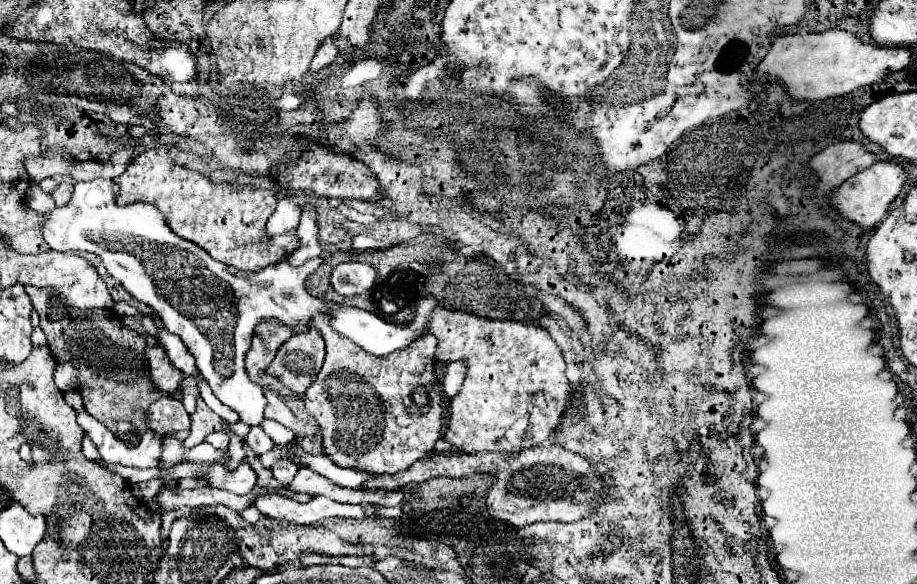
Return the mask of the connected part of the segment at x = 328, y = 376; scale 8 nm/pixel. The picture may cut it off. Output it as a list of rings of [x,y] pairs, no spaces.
[[[317,314],[313,326],[327,344],[327,356],[303,400],[307,412],[321,424],[323,452],[329,460],[355,470],[405,470],[429,454],[441,436],[441,414],[445,408],[441,386],[433,372],[435,336],[427,334],[409,348],[379,358],[369,356],[331,330],[325,314]]]

